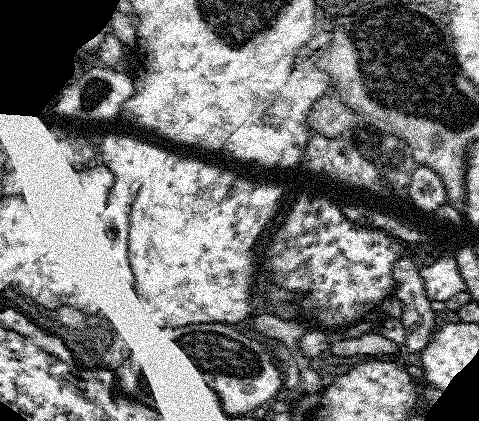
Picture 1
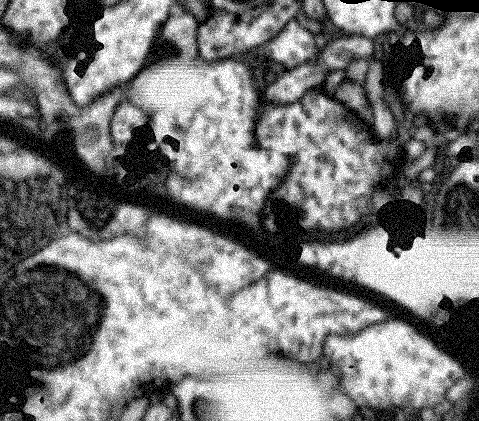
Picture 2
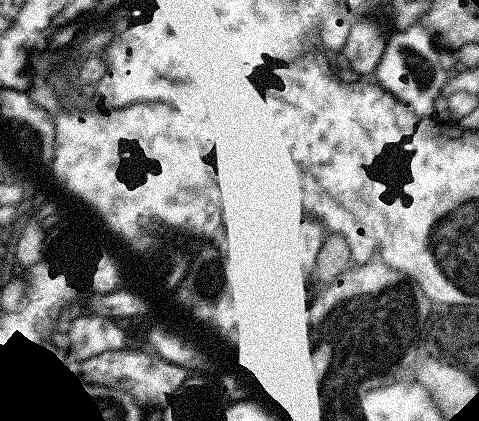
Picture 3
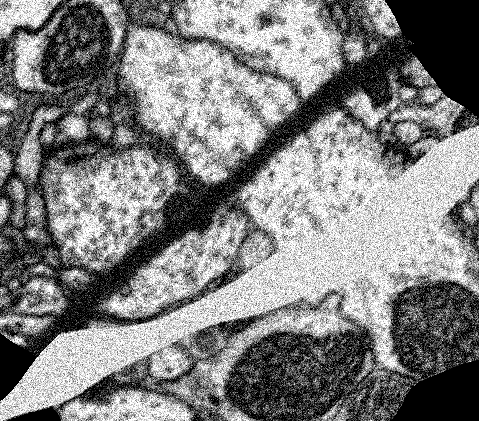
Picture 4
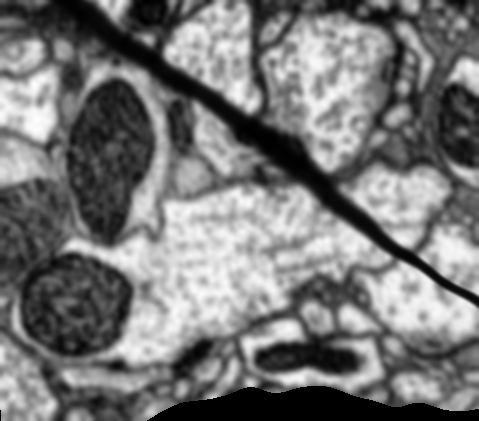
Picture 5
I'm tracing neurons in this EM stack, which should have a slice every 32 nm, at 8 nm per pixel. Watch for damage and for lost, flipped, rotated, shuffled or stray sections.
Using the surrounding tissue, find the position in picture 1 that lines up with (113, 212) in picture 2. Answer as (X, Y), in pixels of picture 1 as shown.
(349, 42)

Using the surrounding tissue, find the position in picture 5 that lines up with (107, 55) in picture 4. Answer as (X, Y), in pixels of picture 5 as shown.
(445, 152)

